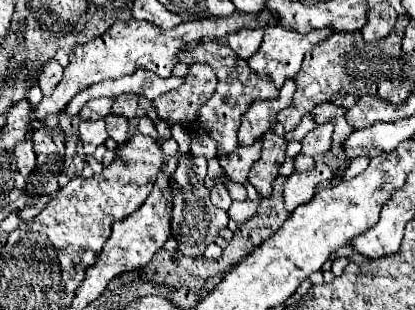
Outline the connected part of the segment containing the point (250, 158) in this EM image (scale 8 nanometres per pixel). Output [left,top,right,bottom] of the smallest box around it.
[219,139,261,183]

